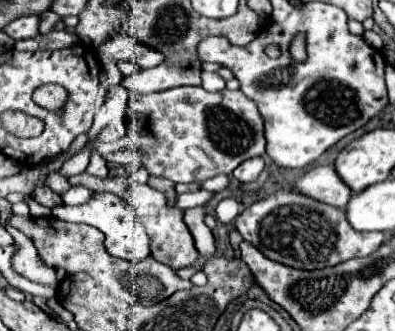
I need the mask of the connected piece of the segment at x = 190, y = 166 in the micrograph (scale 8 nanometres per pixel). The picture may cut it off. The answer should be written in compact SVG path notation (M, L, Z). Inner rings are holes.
M188 86L148 96L130 94L124 118L124 133L109 127L99 133L119 134L116 141L103 144L112 144L112 152L141 150L144 154L140 164L144 164L150 174L170 178L172 182L208 180L218 174L232 174L244 160L262 156L266 146L264 124L256 104L240 90L206 92L204 88Z

